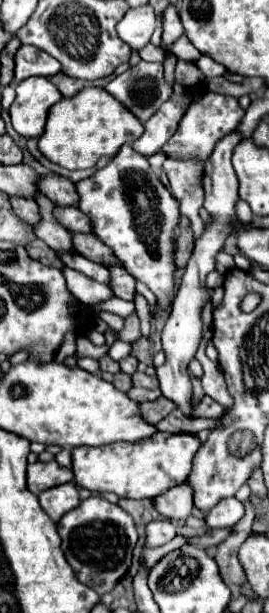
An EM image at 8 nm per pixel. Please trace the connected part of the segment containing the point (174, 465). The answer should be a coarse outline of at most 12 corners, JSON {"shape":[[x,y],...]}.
{"shape":[[197,435],[75,447],[75,483],[153,499],[181,485]]}

